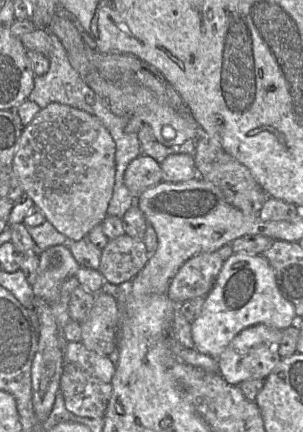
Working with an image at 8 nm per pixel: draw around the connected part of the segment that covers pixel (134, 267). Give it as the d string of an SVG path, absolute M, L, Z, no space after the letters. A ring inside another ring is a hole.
M123 234L110 239L101 250L99 271L108 282L121 285L132 280L148 260L149 253L143 240Z

